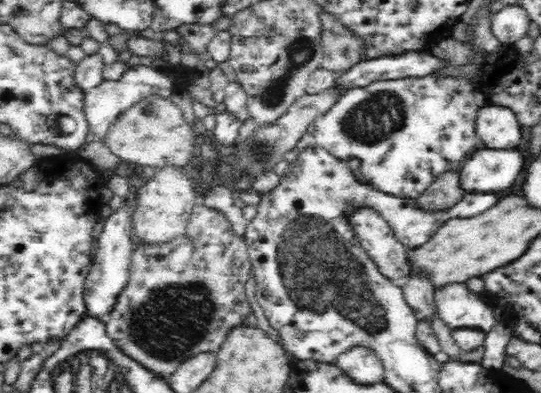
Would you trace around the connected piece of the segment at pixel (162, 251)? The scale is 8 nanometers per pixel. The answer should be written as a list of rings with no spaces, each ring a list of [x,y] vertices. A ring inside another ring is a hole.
[[[200,202],[193,207],[187,232],[183,236],[154,247],[147,244],[135,246],[128,275],[127,284],[117,295],[111,310],[103,317],[107,334],[127,356],[139,360],[141,364],[147,364],[147,368],[163,376],[173,375],[183,360],[191,358],[197,352],[217,352],[227,336],[230,336],[229,332],[235,327],[246,326],[251,321],[251,301],[246,295],[245,284],[251,279],[252,266],[244,237],[235,233],[229,219],[222,212]],[[183,262],[189,264],[187,270],[177,270],[177,266]]]

